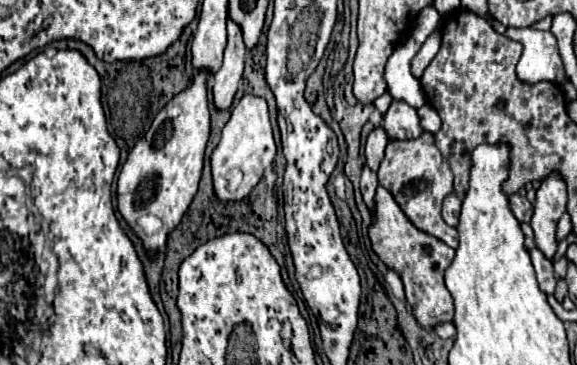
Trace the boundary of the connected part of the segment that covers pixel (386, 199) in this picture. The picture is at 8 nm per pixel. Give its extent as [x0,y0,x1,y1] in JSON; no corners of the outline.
[368,186,454,328]

